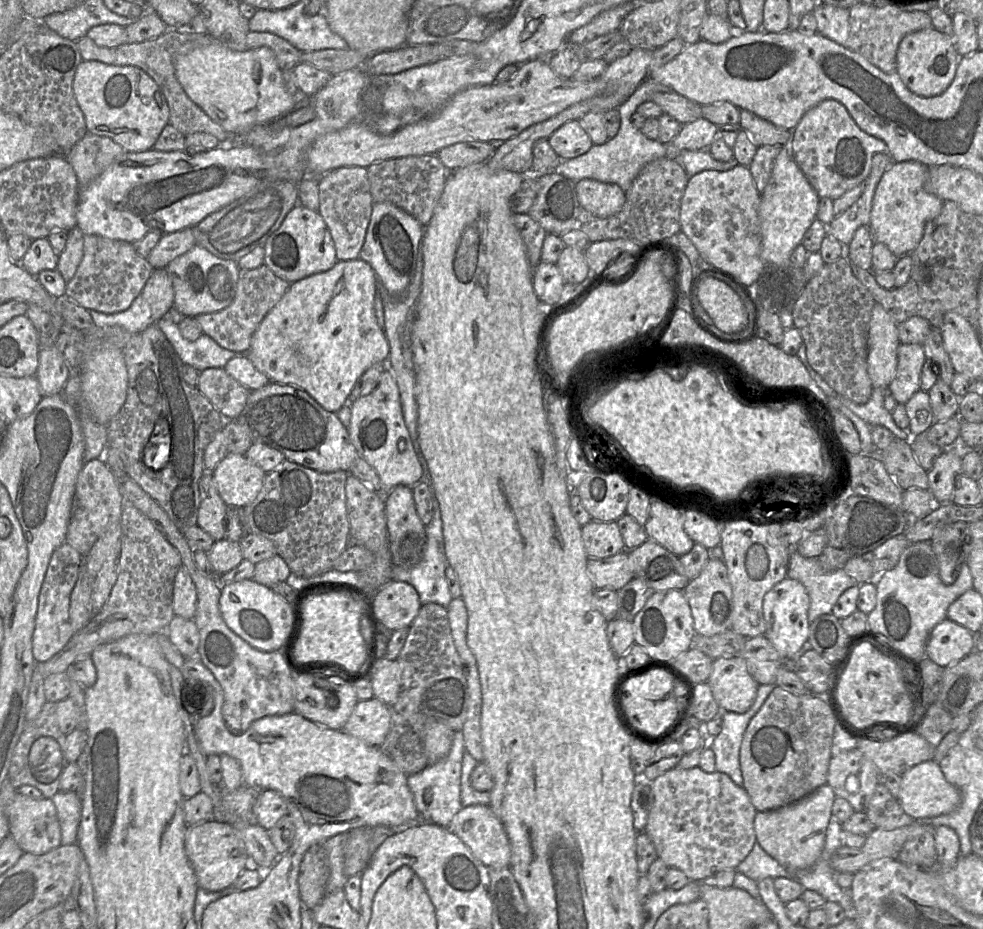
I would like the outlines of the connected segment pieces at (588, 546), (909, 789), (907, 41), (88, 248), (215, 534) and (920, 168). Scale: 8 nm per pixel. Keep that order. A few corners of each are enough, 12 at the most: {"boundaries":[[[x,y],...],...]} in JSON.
{"boundaries":[[[591,520],[582,526],[588,558],[625,550],[617,522]],[[929,760],[901,775],[897,800],[914,820],[954,811],[961,794]],[[934,27],[899,43],[896,72],[913,93],[942,94],[960,55]],[[84,235],[65,295],[126,310],[154,268],[132,243]],[[212,473],[199,481],[197,525],[224,539],[227,504]],[[893,162],[868,227],[897,257],[914,251],[943,201],[928,167]]]}

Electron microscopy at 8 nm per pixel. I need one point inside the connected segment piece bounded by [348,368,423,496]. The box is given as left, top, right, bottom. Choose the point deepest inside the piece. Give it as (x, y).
(377, 430)

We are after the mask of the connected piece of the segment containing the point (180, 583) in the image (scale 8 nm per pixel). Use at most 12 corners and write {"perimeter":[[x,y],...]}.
{"perimeter":[[184,565],[175,576],[173,611],[193,619],[195,584]]}

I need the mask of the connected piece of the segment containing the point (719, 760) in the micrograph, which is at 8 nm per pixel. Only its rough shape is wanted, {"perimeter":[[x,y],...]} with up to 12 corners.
{"perimeter":[[759,684],[744,713],[721,711],[721,732],[709,739],[716,771],[740,787],[744,732],[775,686]]}

